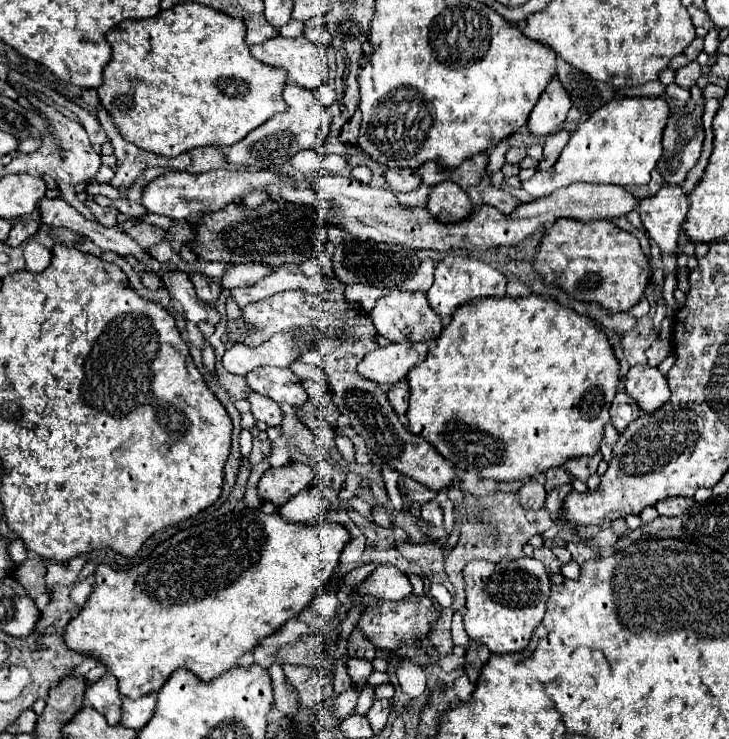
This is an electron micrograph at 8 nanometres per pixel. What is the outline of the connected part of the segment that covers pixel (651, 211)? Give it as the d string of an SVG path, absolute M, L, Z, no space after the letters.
M662 187L638 205L642 225L666 255L676 255L676 239L688 213L688 195L680 187Z

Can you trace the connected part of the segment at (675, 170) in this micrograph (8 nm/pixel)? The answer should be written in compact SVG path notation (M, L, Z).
M686 103L680 111L674 111L668 119L668 125L664 129L664 153L656 165L660 175L668 185L680 185L684 183L688 171L698 163L702 153L702 141L704 141L704 125L702 125L702 107L694 103Z

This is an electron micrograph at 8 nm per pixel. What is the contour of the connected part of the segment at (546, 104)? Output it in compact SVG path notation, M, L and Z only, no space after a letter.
M554 77L530 113L530 119L526 123L530 135L546 137L548 133L558 131L566 119L570 105L570 97L566 97L564 87Z

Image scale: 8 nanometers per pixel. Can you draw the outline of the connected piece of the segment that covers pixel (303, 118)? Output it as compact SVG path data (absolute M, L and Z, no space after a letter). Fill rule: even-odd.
M286 85L282 93L288 109L284 113L274 115L270 121L260 125L258 129L250 131L242 141L220 147L218 151L226 157L228 163L240 165L240 167L258 167L258 169L270 169L270 167L282 167L286 161L290 161L298 151L304 149L318 149L324 145L324 139L328 137L328 127L332 121L332 115L326 107L318 103L314 93L298 87L298 85Z

